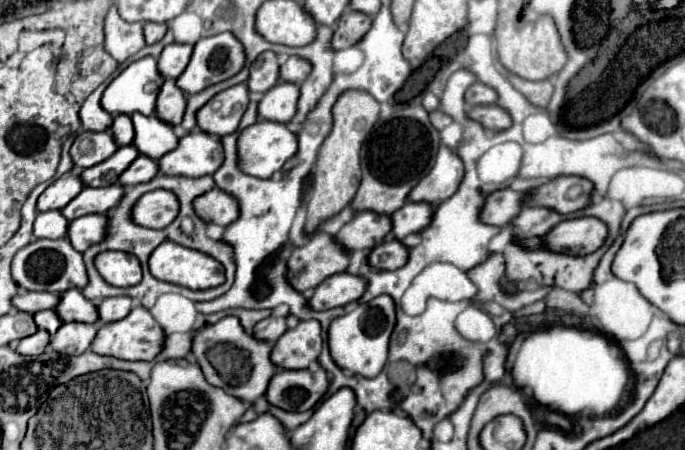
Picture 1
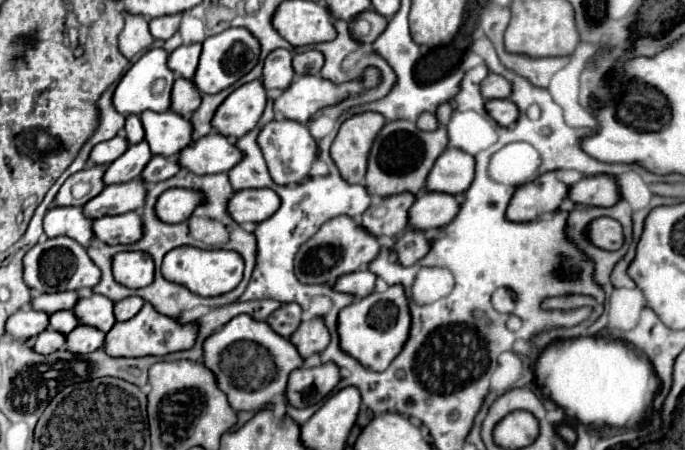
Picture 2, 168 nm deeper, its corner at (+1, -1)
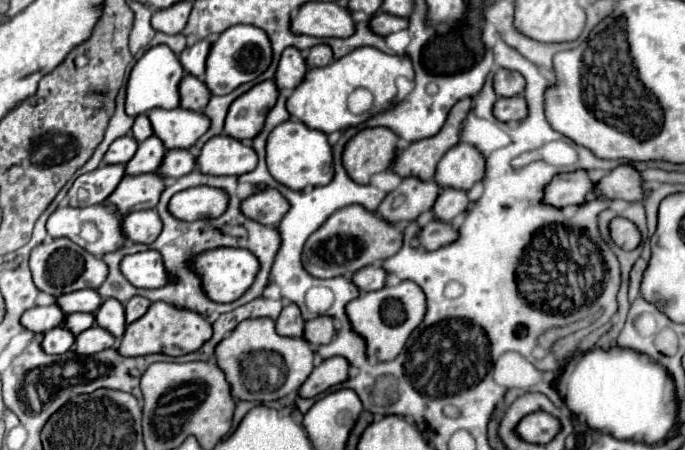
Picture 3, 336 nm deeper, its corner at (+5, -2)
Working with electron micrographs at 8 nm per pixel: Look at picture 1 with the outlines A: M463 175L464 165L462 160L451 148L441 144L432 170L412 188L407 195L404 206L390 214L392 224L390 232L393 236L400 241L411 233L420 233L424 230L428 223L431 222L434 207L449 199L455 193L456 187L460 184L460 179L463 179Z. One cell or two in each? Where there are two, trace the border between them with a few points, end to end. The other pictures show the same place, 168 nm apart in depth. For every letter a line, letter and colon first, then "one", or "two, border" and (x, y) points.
A: two, border (406, 201), (422, 201), (434, 206)

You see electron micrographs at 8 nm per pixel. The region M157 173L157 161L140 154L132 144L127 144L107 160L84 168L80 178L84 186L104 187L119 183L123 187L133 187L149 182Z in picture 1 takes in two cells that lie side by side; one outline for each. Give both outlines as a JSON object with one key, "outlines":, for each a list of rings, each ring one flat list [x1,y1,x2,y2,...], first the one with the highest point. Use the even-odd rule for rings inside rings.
{"outlines":[[[132,144,121,146,107,160,83,169,80,174,83,185,104,187,118,183,119,174,129,167,129,164,139,156,139,153]],[[139,153,129,167,119,174,118,183,123,187,138,186,138,184,149,182,157,173,159,173,157,161]]]}

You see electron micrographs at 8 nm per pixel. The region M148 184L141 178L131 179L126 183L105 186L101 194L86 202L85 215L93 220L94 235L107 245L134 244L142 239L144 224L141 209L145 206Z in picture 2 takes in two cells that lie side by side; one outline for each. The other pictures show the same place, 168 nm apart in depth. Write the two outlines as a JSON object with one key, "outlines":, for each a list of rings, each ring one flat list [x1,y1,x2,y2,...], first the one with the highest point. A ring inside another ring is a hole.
{"outlines":[[[131,179,126,183,105,186,105,190,86,202,83,208,85,208,85,215,92,220,122,215,144,208,147,194,148,184,145,180]],[[141,210,95,219,93,230,96,239,107,245,137,243,144,234]]]}

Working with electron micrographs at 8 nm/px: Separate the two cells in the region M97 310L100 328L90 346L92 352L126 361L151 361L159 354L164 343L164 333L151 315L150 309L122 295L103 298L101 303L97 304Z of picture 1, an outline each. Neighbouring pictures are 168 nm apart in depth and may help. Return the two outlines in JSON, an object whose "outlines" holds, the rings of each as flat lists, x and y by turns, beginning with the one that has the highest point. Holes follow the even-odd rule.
{"outlines":[[[124,295,103,298,101,303,97,304,98,325,107,325,110,322,117,322,117,320,125,318,134,305,135,300]],[[135,302,131,312,117,322,110,322,107,325,100,325,95,339,90,346,92,352,101,356,112,356,120,360,141,360,151,361,161,351,164,343,164,333,158,322,151,315,151,311,140,303]]]}

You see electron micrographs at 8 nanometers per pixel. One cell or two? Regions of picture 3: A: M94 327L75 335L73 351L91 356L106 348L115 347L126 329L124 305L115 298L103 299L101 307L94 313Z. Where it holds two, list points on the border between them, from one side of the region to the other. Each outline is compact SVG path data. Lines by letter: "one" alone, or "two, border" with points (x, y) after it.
A: two, border (95, 325), (97, 324), (106, 329), (117, 340)

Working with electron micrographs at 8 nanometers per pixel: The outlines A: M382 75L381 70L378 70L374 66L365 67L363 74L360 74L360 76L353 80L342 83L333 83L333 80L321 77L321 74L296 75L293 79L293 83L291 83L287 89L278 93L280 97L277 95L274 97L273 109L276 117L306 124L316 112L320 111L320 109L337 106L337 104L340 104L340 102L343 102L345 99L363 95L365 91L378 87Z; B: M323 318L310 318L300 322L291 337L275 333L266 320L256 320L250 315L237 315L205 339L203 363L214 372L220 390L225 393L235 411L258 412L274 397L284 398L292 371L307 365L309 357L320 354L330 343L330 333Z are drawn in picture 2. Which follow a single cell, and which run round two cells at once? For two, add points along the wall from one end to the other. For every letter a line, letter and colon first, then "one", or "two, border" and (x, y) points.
A: one
B: two, border (289, 338), (289, 341), (306, 361)

